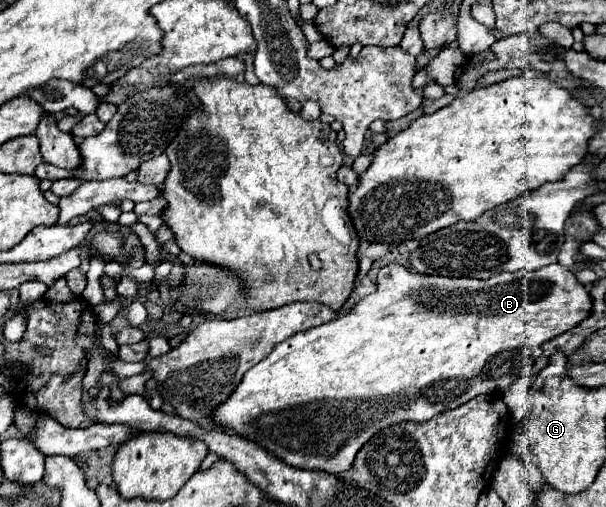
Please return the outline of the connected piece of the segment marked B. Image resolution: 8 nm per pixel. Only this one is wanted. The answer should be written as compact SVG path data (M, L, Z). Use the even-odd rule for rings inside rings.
M388 264L378 272L378 290L374 294L368 294L362 300L358 300L358 304L354 304L340 318L330 320L322 326L310 328L306 332L298 332L298 334L294 334L294 338L284 340L282 344L278 344L264 360L260 360L256 366L252 366L244 374L238 388L232 392L232 396L224 404L220 404L216 408L212 418L214 418L214 422L230 428L232 434L238 434L238 436L244 436L244 438L256 442L258 446L262 446L264 450L268 450L270 454L274 454L276 458L280 458L282 462L286 462L294 468L318 470L318 472L328 472L332 476L338 476L338 474L352 468L356 452L362 448L362 444L366 444L382 428L386 428L394 422L402 422L402 420L424 422L424 420L430 420L432 416L436 416L444 410L462 406L464 402L472 400L478 394L502 392L518 376L528 374L530 366L534 364L534 360L542 352L542 348L540 348L542 342L546 342L546 340L550 340L550 338L554 338L554 336L558 336L566 330L572 330L588 314L590 314L590 292L586 290L584 284L580 284L576 280L574 272L570 272L568 268L564 268L560 264L550 264L550 266L534 270L534 272L530 272L530 270L500 272L498 276L490 276L490 280L426 276L426 274L412 272L412 270L408 270L400 264Z

